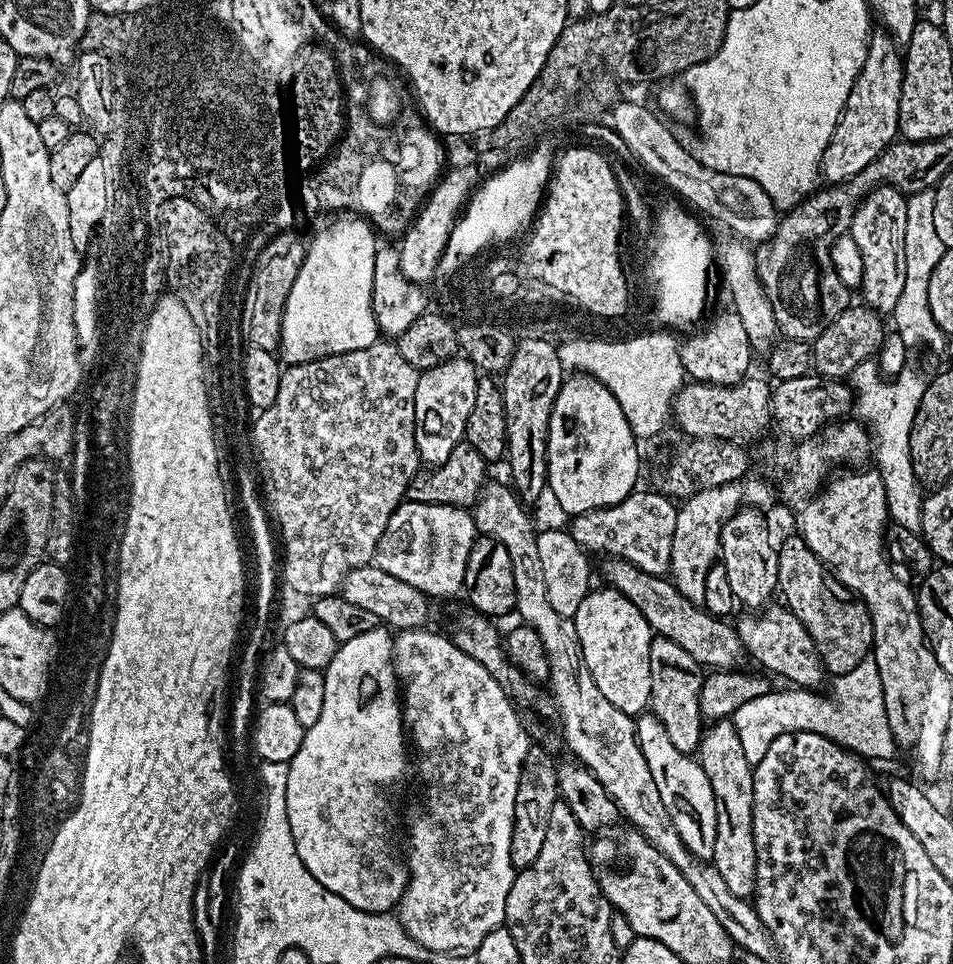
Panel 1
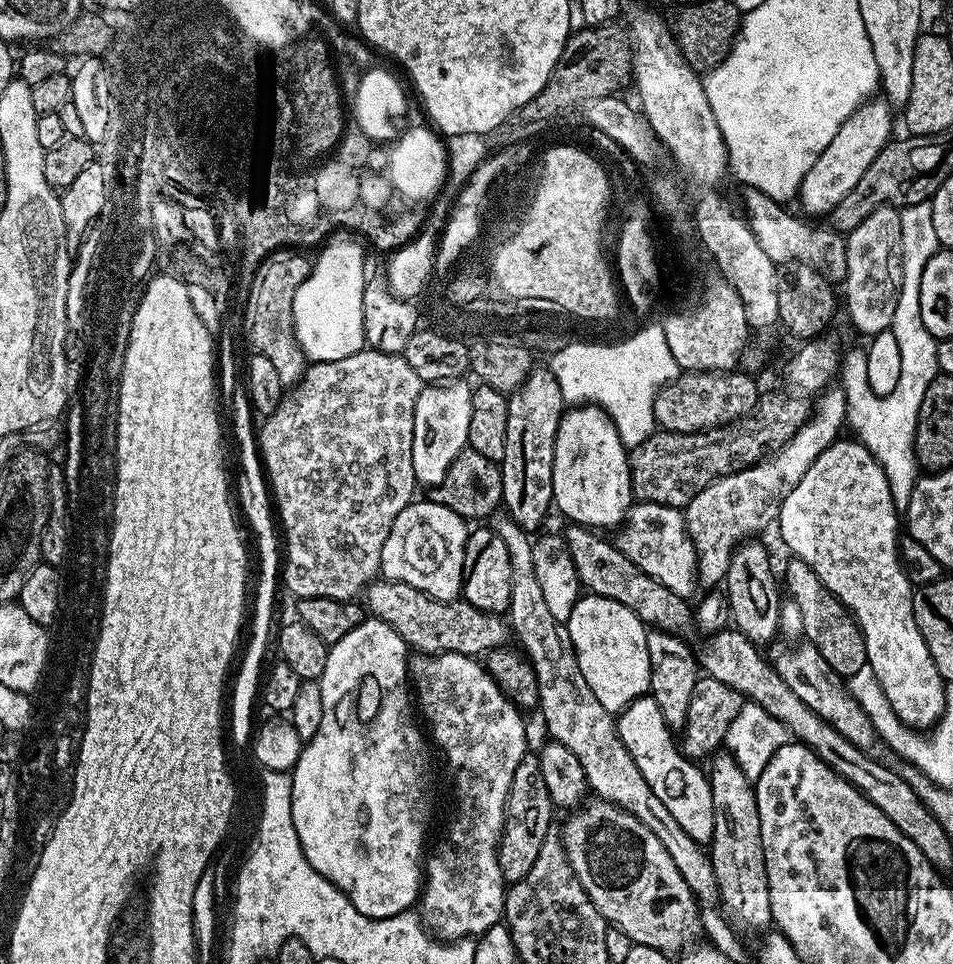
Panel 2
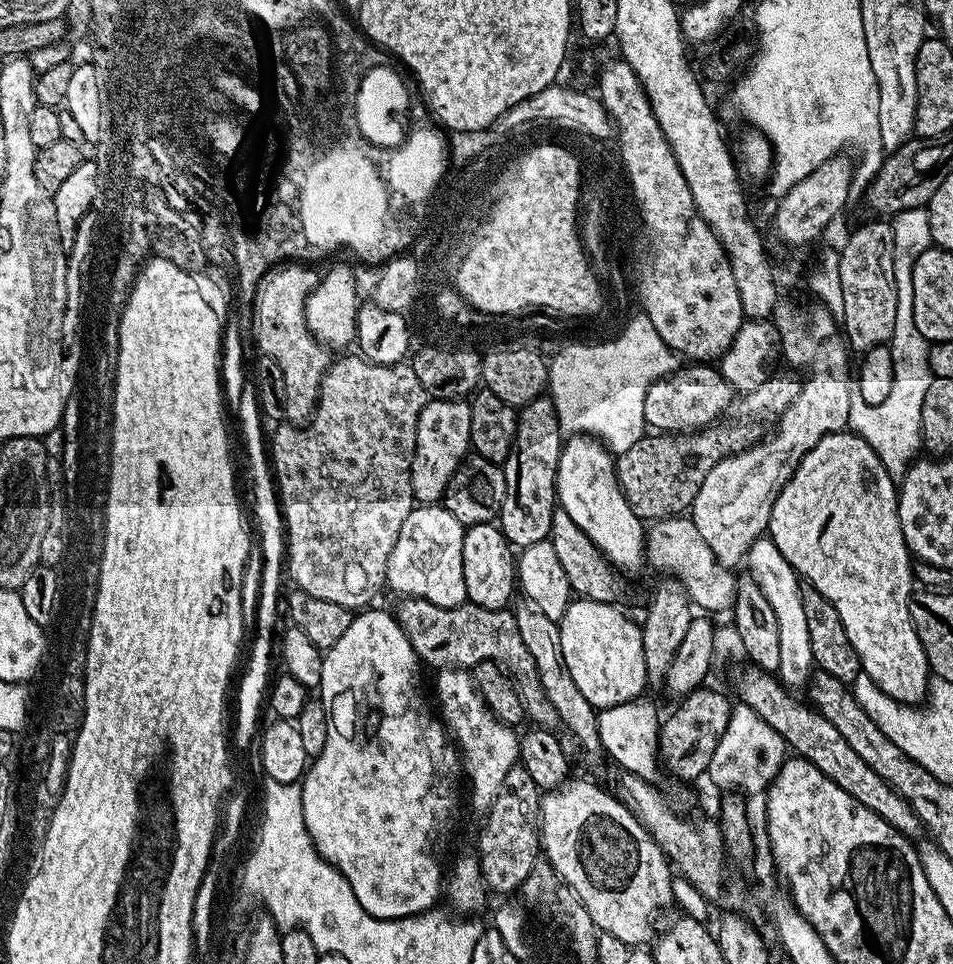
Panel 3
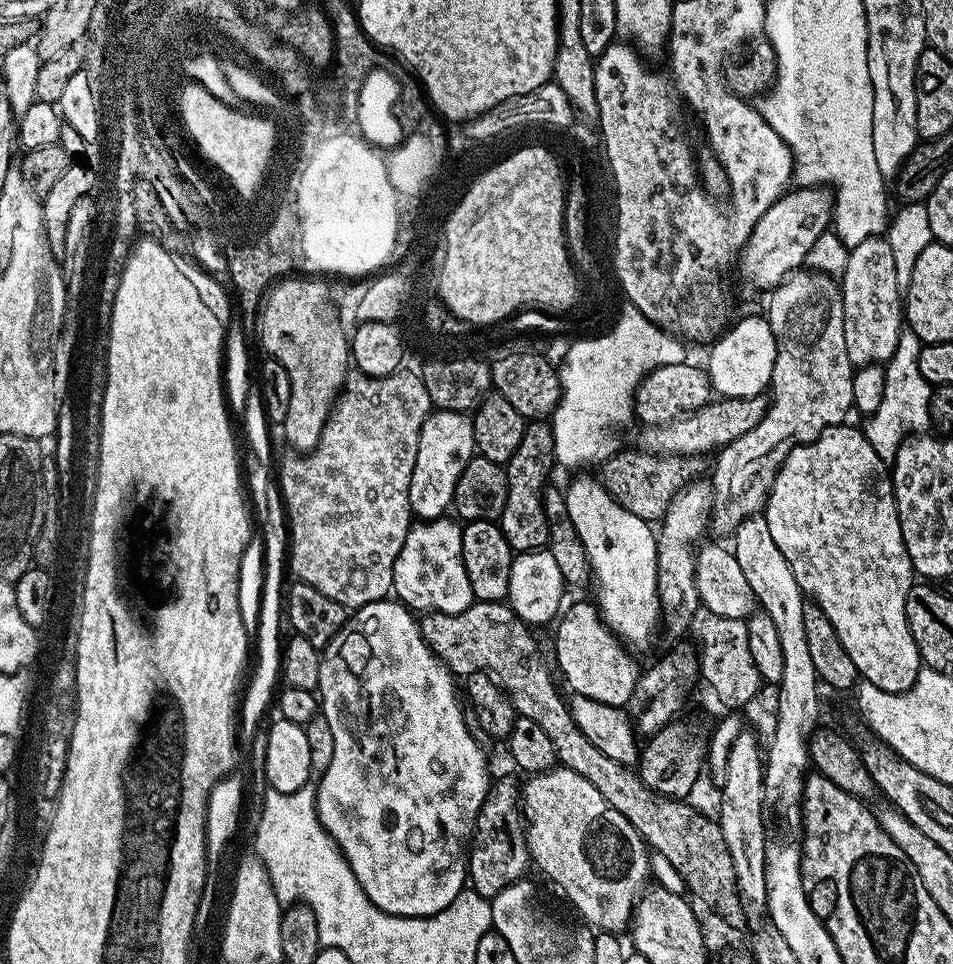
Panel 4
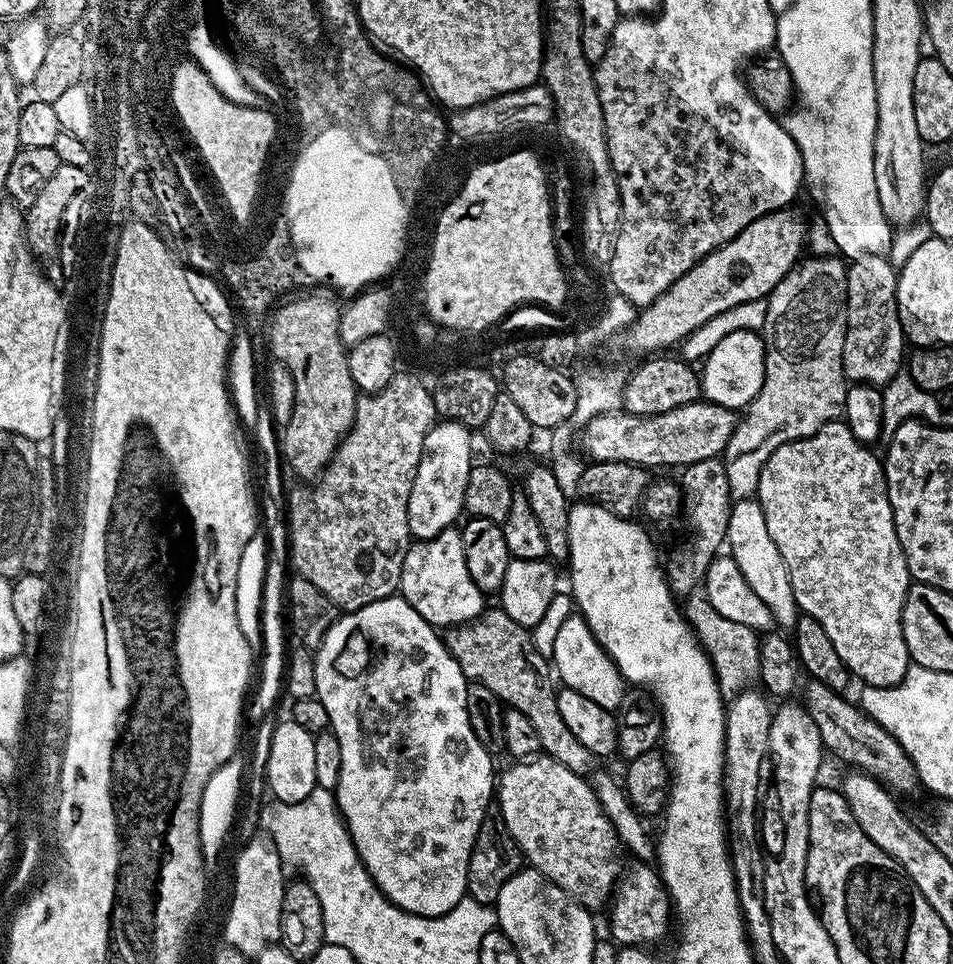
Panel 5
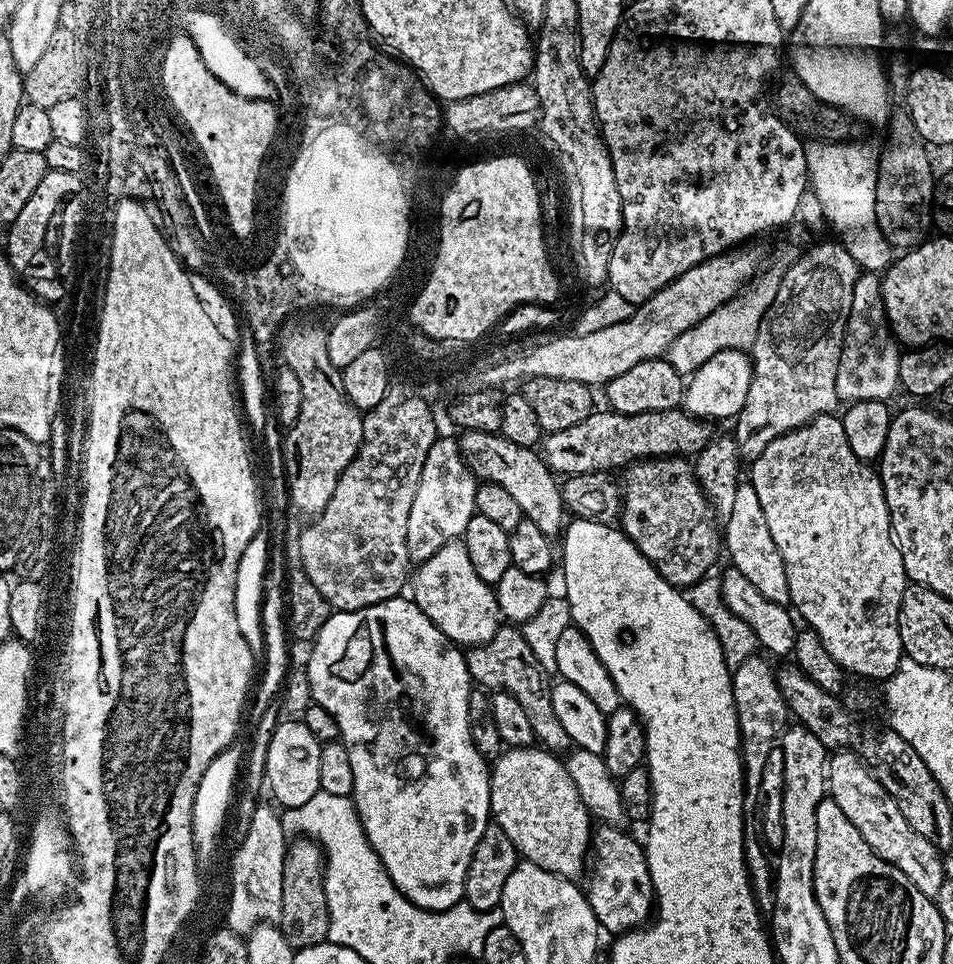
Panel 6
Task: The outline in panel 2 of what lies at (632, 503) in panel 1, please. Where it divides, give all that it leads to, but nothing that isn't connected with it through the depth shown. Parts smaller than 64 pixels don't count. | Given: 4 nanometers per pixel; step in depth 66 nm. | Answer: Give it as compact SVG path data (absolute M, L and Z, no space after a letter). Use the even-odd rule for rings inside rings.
M654 502L633 503L624 518L622 531L624 533L615 537L614 543L620 552L626 554L626 558L630 558L652 580L661 581L674 594L691 597L692 587L696 584L696 576L698 577L698 557L688 536L681 509Z

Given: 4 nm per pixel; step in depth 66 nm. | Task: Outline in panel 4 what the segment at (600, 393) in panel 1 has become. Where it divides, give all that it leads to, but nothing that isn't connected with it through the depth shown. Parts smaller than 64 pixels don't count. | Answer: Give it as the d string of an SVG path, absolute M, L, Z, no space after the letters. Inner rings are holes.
M584 476L581 480L574 481L569 488L566 488L564 501L566 502L566 510L570 514L570 522L574 522L574 530L578 530L578 538L582 540L582 546L588 555L588 567L591 575L594 577L594 584L596 580L596 598L594 597L594 604L596 608L599 609L601 619L607 624L613 635L619 637L629 649L633 650L633 648L646 647L647 644L651 642L652 635L655 634L656 628L658 632L658 629L661 627L660 603L658 602L658 578L656 577L656 532L654 531L653 525L647 520L638 518L638 514L630 514L630 510L623 508L622 505L606 491L599 479L593 477L591 480L590 477Z

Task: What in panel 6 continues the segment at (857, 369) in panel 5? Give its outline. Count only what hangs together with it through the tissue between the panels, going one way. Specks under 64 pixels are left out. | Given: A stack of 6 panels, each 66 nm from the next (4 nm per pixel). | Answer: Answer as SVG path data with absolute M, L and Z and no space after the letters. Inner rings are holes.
M864 272L854 282L848 321L844 327L844 344L840 348L836 383L841 401L849 405L865 400L888 402L900 388L898 362L902 348L892 335L892 329L888 327L880 281L881 277L877 273Z

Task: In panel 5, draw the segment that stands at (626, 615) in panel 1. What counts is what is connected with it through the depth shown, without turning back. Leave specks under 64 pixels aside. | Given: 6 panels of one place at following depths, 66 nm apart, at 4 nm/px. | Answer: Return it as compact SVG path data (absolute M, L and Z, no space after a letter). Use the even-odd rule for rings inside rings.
M572 613L562 623L562 627L556 635L553 654L550 658L557 679L559 681L561 679L560 682L565 687L573 689L583 697L590 698L592 702L608 711L614 712L620 707L626 691L626 681L617 670L616 664L593 637L588 623L579 613Z

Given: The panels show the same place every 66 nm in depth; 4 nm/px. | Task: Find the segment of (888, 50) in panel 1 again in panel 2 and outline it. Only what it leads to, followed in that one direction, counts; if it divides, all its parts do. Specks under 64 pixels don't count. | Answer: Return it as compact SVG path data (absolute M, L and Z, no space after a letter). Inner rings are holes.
M876 99L865 100L854 114L850 114L850 118L846 118L838 134L834 134L830 146L826 146L826 150L818 154L818 162L814 162L810 170L806 170L806 178L802 178L800 183L798 201L810 215L820 216L823 212L824 215L830 214L834 206L838 206L838 202L842 202L842 198L846 198L846 194L850 194L850 190L858 186L858 178L866 174L866 166L870 166L870 162L878 158L885 144L893 139L893 105L887 99Z

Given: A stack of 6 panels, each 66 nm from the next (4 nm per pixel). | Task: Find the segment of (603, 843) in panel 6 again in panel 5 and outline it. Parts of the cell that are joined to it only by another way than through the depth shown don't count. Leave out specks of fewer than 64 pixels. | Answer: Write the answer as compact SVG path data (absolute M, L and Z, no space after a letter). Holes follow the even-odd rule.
M651 863L630 864L620 877L607 909L610 936L620 946L652 946L648 944L667 938L668 927L674 924L674 909L659 871Z

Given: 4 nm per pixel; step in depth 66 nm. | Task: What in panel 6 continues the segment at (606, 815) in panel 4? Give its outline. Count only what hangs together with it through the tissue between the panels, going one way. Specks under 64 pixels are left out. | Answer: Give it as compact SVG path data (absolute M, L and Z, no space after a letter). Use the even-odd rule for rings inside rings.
M531 746L505 749L493 764L486 799L491 802L493 821L514 844L517 855L542 870L577 881L590 854L592 817L565 763L555 753Z

